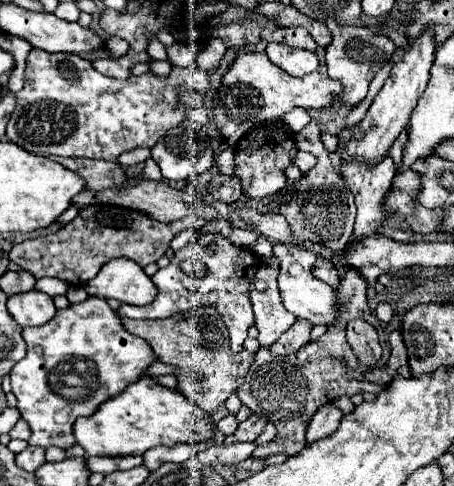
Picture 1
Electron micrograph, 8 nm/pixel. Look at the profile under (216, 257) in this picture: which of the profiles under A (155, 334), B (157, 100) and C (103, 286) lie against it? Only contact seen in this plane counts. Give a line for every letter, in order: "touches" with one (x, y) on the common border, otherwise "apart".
A: touches (192, 309)
B: apart
C: touches (146, 303)

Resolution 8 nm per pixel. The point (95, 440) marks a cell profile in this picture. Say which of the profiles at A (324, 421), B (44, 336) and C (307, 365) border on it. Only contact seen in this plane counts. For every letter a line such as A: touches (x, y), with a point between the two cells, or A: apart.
A: apart
B: touches (100, 406)
C: apart

